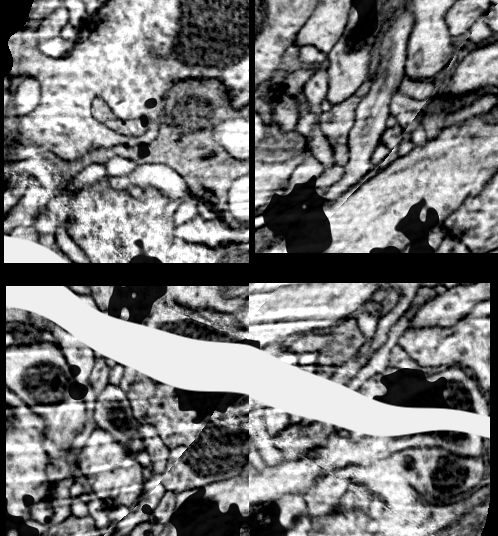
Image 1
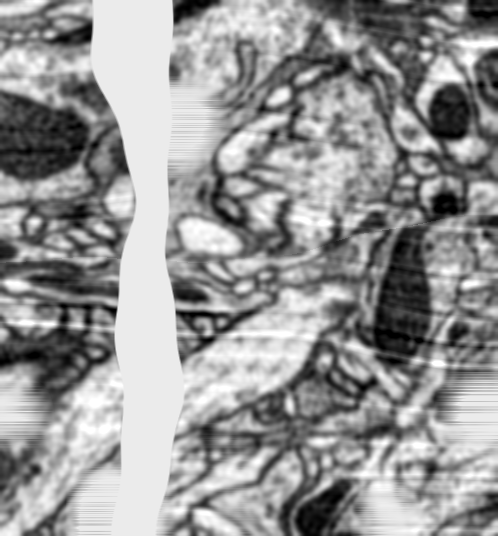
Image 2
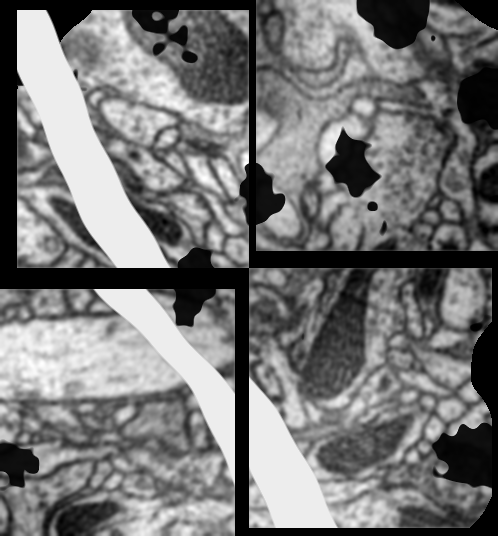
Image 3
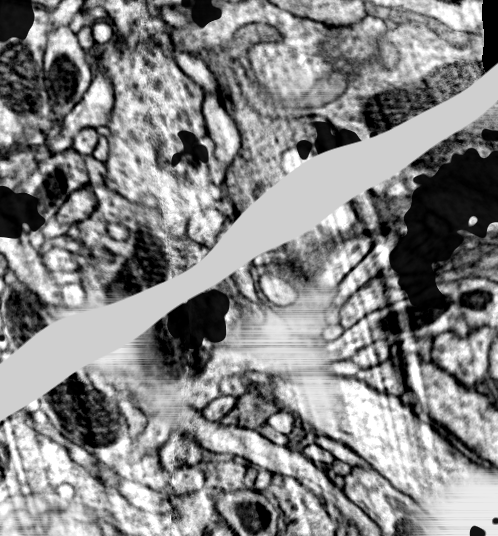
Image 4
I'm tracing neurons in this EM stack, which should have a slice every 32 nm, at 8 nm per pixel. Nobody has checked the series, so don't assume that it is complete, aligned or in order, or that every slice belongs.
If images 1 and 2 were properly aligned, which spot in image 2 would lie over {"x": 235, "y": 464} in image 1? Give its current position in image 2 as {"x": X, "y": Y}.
{"x": 406, "y": 345}

